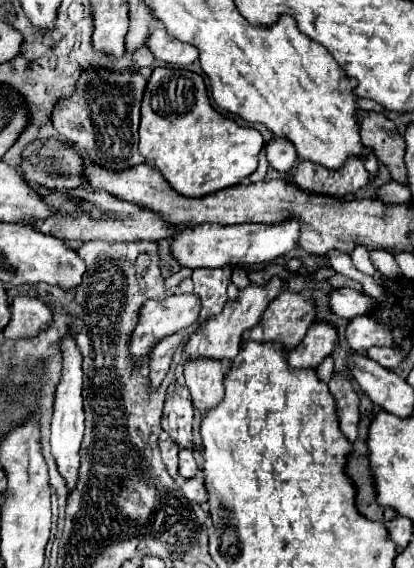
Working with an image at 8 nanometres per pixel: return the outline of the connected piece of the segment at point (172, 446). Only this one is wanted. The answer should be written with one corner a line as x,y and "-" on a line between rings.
168,438
168,440
160,442
160,450
162,450
162,460
164,460
170,476
176,478
178,476
178,450
180,450
178,444

